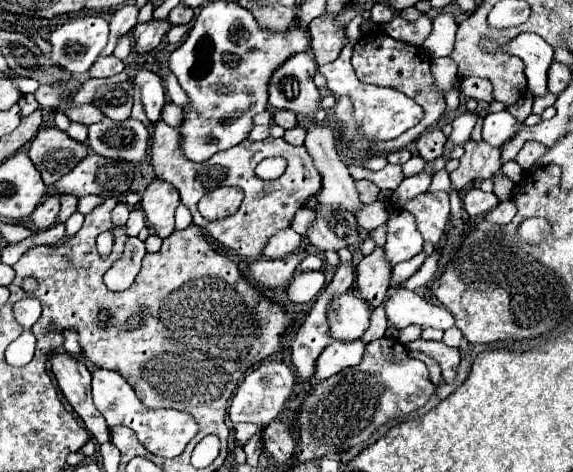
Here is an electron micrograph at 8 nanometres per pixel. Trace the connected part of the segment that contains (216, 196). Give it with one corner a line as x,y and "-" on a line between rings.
218,188
212,190
210,194
206,194
200,204
202,204
202,216
206,220
216,220
216,218
224,218
230,216
238,210
242,202
242,192
238,188

